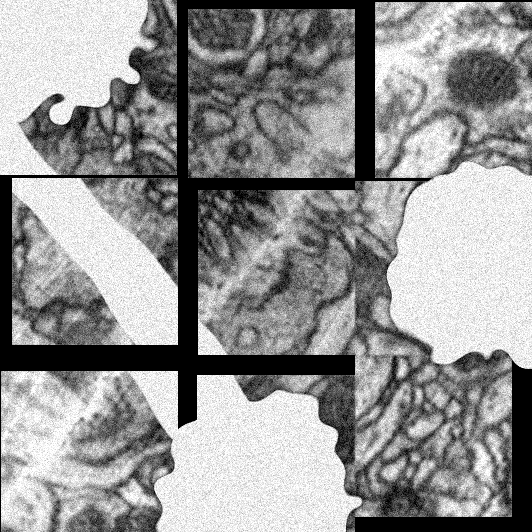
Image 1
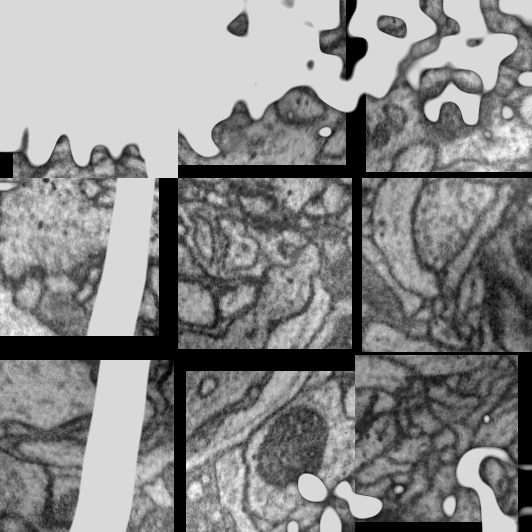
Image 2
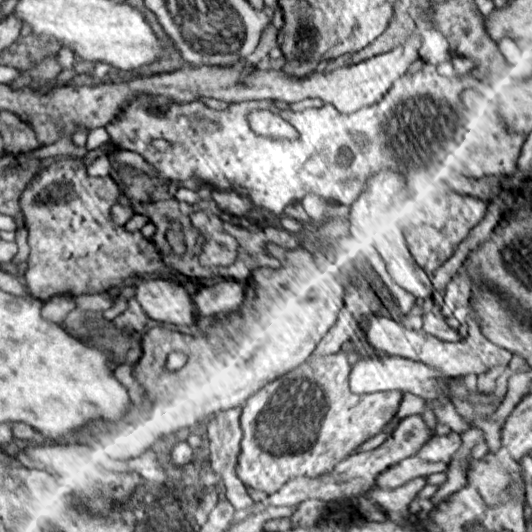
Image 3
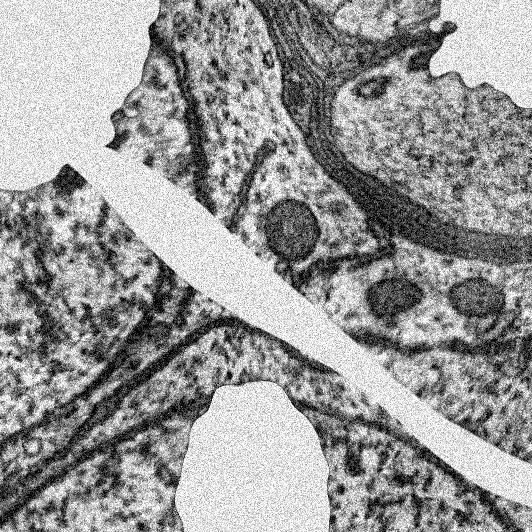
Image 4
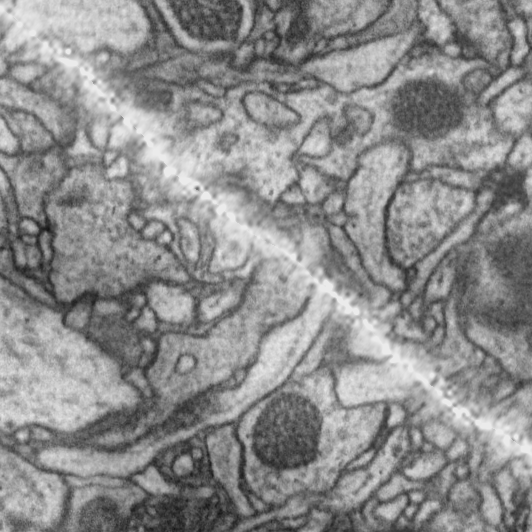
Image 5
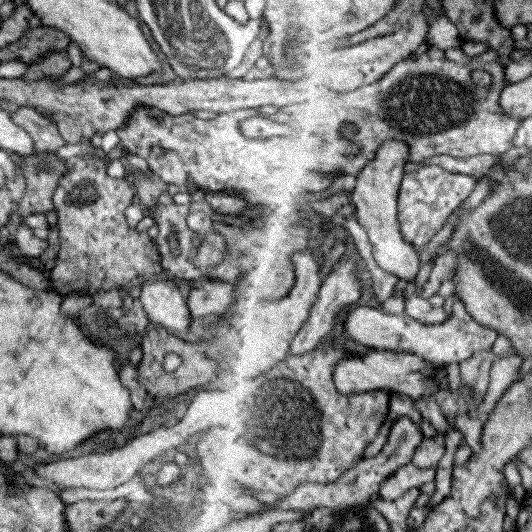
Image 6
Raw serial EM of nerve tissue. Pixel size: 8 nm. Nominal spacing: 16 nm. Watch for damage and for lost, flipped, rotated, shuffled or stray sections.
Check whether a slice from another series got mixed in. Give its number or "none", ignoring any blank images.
4

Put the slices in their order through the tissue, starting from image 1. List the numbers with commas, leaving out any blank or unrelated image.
1, 5, 2, 3, 6

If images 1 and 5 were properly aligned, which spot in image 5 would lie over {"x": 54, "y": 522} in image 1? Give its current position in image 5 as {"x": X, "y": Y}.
{"x": 64, "y": 509}

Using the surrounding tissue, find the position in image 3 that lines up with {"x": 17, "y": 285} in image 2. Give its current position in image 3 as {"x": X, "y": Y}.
{"x": 44, "y": 303}

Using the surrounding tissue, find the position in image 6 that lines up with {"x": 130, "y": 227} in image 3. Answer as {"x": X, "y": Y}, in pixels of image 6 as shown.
{"x": 139, "y": 228}

